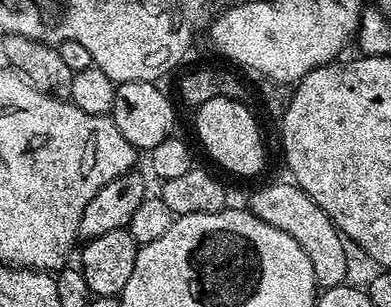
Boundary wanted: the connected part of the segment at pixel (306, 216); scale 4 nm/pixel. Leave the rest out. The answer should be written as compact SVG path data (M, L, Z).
M295 182L268 183L260 187L246 203L247 210L258 216L266 225L274 225L274 229L282 229L282 233L290 233L298 245L302 245L302 253L310 257L310 265L314 265L314 277L317 288L343 287L348 279L348 251L346 240L340 230L330 221L330 217L311 197Z

